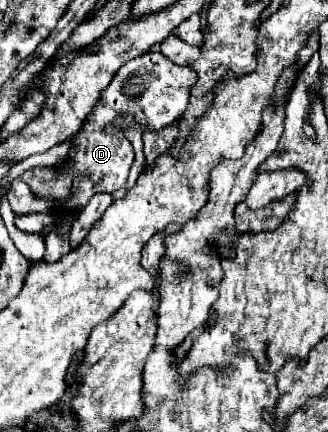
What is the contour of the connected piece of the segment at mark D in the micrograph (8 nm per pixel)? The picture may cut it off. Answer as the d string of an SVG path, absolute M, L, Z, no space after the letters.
M147 52L139 58L133 58L131 62L123 64L107 90L103 90L99 102L73 140L69 160L59 164L57 168L31 168L23 174L23 182L31 186L31 192L35 196L53 196L59 202L59 208L69 212L81 210L97 192L115 192L123 188L133 158L131 142L115 128L115 116L125 114L127 118L135 118L143 130L159 130L169 122L175 122L185 112L191 88L195 84L195 70L173 64L161 52Z

